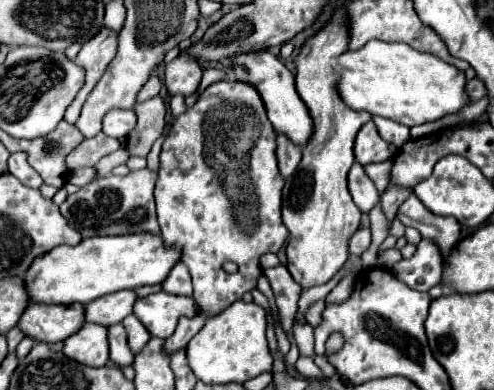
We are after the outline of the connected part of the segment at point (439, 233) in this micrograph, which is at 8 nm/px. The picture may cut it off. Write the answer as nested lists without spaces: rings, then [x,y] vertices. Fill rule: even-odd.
[[[411,193],[411,197],[399,207],[397,217],[403,225],[415,227],[423,239],[433,239],[439,245],[443,257],[447,257],[449,249],[453,249],[461,237],[461,227],[455,217],[433,215],[423,203],[417,201],[415,193]]]

